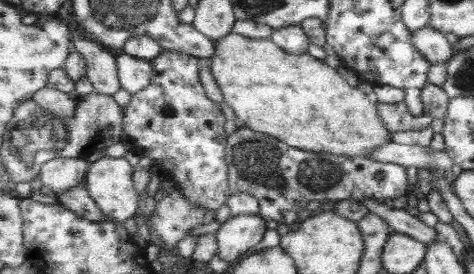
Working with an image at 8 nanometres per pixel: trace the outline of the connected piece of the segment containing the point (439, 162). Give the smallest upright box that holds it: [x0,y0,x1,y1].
[368,142,453,175]

